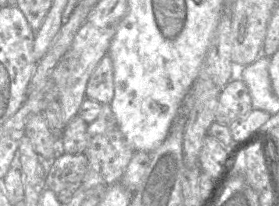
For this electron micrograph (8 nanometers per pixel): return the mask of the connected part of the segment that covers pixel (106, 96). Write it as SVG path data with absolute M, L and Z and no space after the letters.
M108 54L101 59L91 73L85 95L86 98L101 104L111 103L114 97L114 71L112 60Z

